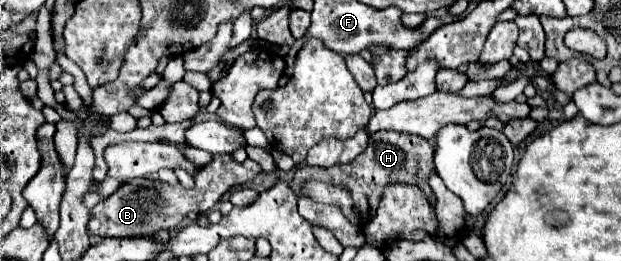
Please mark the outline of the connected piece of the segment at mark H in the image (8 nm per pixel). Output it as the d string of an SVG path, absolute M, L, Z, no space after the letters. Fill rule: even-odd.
M381 130L377 134L371 134L367 150L349 164L331 166L331 168L311 168L311 166L297 168L297 172L291 180L291 188L297 196L301 196L302 186L309 180L329 182L329 184L335 184L335 186L345 186L351 192L351 198L353 198L353 212L355 212L357 220L361 222L361 226L365 226L369 220L373 220L373 216L377 212L377 206L381 202L379 198L383 198L387 186L391 186L395 182L407 182L407 184L419 186L419 190L435 206L435 192L429 186L429 176L433 172L435 172L433 146L425 138Z

